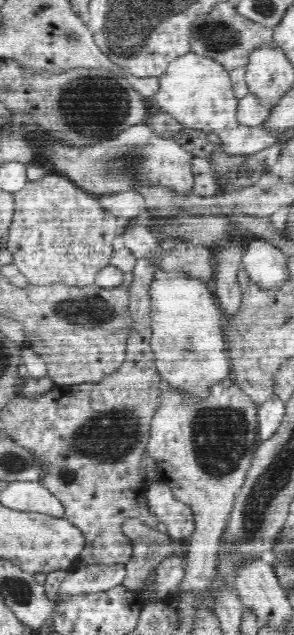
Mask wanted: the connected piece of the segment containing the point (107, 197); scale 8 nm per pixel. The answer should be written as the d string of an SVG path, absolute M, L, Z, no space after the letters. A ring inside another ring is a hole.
M138 191L106 193L98 196L98 199L102 207L116 216L119 221L139 216L146 206L144 197Z

